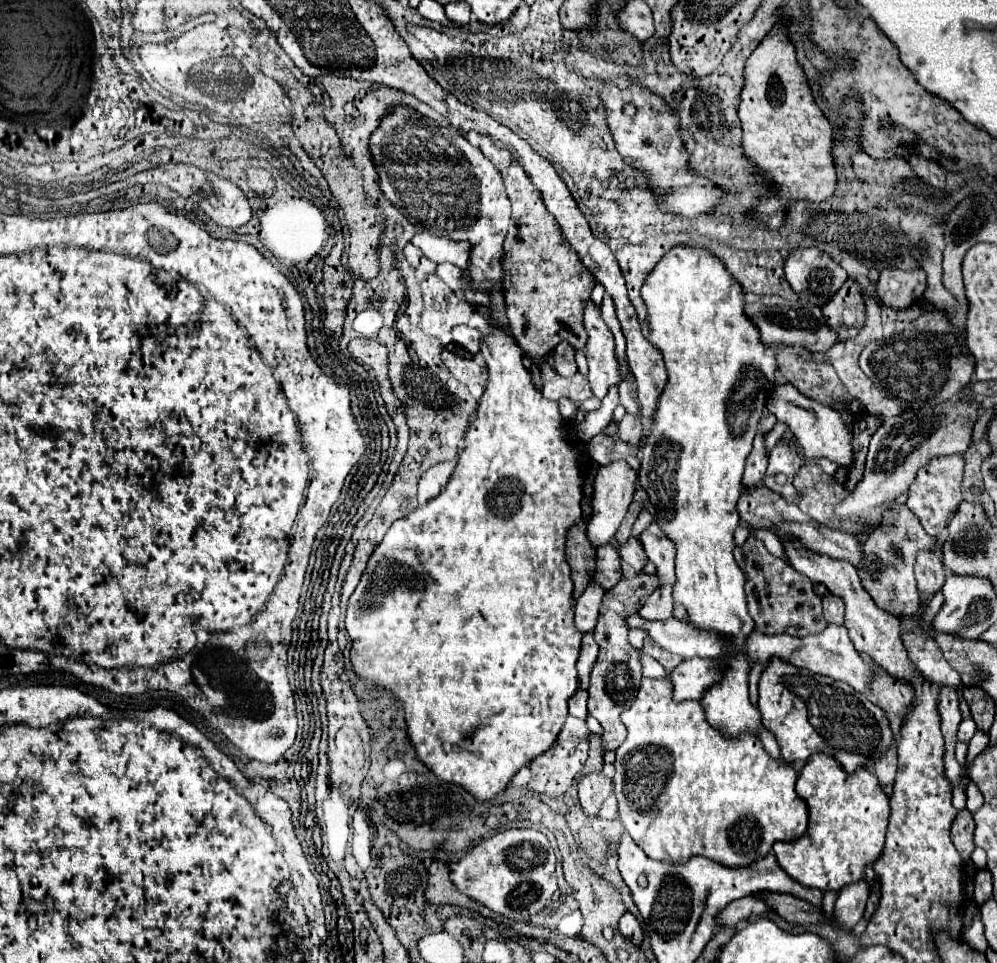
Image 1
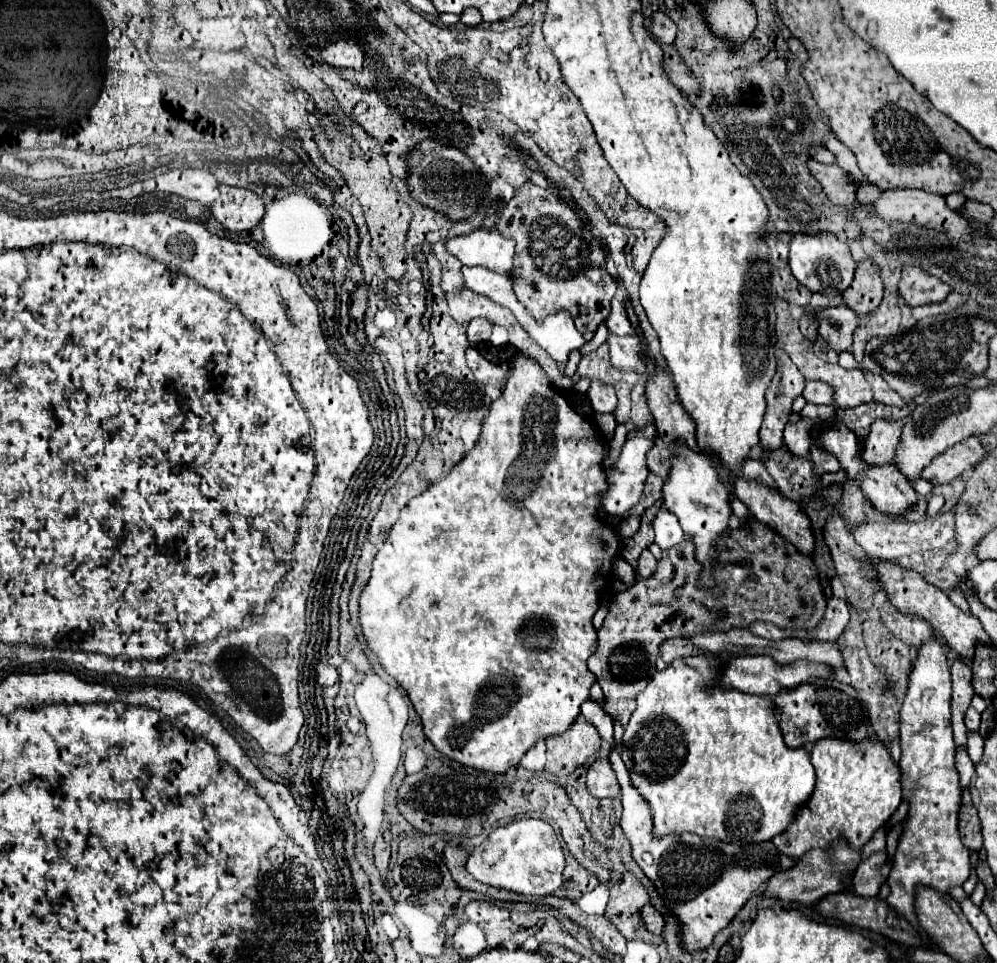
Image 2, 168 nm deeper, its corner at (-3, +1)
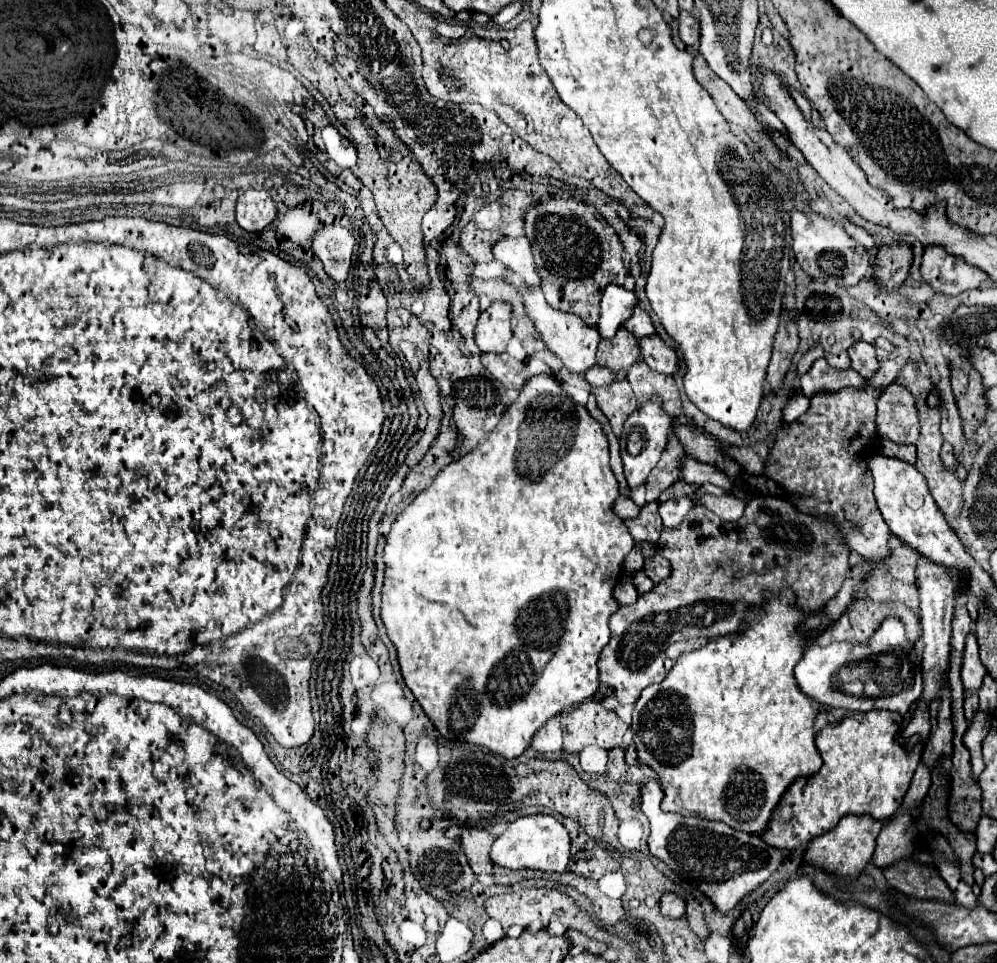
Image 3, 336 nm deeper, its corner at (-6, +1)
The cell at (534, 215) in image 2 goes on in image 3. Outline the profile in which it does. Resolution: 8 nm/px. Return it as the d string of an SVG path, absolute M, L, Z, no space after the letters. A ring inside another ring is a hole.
M552 198L550 202L536 204L526 212L524 218L524 228L526 228L526 238L532 244L534 260L542 276L542 292L548 300L548 304L556 310L562 312L572 312L580 316L586 324L596 324L600 316L600 294L604 286L608 284L624 284L624 278L628 274L622 254L624 246L616 234L616 230L604 220L604 216L590 204L584 204L576 198Z

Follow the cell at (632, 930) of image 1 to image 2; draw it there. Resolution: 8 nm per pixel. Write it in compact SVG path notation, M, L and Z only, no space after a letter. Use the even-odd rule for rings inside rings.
M647 904L647 906L641 908L641 920L645 922L645 928L647 928L649 932L653 932L653 934L661 934L665 920L663 920L663 916L661 916L653 906Z

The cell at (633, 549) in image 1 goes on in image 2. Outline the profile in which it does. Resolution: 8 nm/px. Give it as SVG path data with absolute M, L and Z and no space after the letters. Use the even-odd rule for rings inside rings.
M643 550L639 556L639 576L649 578L655 572L655 568L657 568L657 560L649 550Z

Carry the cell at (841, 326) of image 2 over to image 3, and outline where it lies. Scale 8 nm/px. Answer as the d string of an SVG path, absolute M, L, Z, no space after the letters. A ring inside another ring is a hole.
M856 342L854 346L848 348L848 354L852 358L852 368L864 376L864 378L870 378L872 374L876 374L876 370L880 368L878 366L878 358L876 358L876 352L874 352L874 346L868 344L868 342Z

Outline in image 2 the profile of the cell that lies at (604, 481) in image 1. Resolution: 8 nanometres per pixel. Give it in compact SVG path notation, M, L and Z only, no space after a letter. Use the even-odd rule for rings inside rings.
M647 426L639 432L629 430L627 442L623 446L623 452L619 456L619 460L613 464L613 468L605 470L607 472L607 490L605 494L601 494L601 508L615 518L623 518L625 512L629 512L629 508L633 508L643 492L643 484L647 480L647 464L645 464L645 454L649 452L649 448L653 446L653 436L655 436L655 426Z

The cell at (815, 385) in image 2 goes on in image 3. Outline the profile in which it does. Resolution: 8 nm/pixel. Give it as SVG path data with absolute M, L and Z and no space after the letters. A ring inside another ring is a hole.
M826 358L816 360L812 370L800 378L800 386L802 386L804 394L808 394L808 398L812 398L818 392L836 392L836 390L848 388L848 386L864 388L864 382L866 382L866 378L862 378L856 370L832 368L826 362Z

